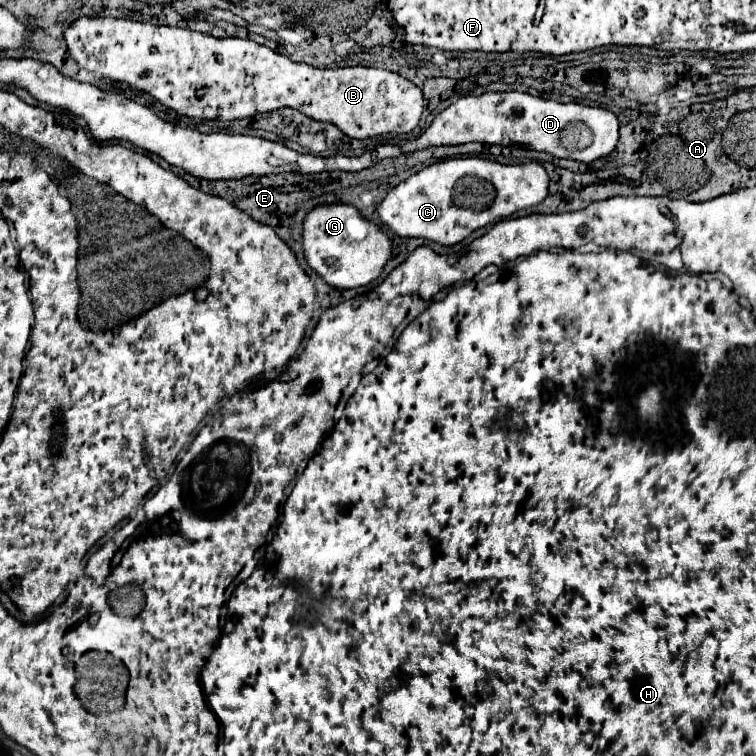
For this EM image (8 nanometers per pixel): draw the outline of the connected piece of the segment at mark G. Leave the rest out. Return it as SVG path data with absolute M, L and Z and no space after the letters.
M322 204L308 212L306 220L302 222L302 248L306 264L332 288L336 290L352 290L370 284L376 280L384 268L384 264L390 258L392 242L390 236L382 232L380 224L366 220L354 206L348 204Z

